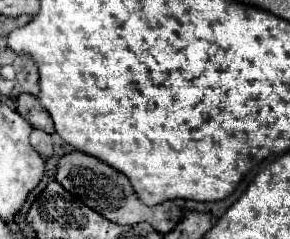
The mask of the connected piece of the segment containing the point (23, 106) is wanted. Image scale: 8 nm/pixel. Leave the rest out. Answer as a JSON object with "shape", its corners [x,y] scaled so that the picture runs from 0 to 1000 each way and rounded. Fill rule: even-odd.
{"shape":[[[72,393],[72,402],[59,410],[59,469],[66,469],[79,494],[93,494],[93,510],[107,510],[114,536],[141,536],[141,544],[155,544],[155,552],[169,552],[169,561],[190,552],[183,502],[176,502],[176,485],[162,477],[162,460],[134,435],[128,402]]]}

